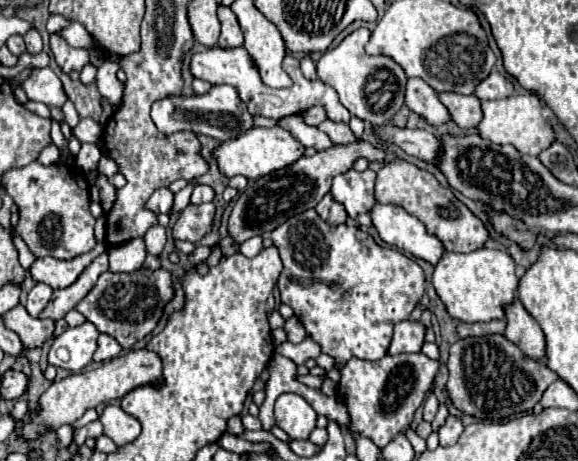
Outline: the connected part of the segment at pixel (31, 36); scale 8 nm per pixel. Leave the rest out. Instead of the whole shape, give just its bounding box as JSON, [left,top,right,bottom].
[24,30,42,54]

